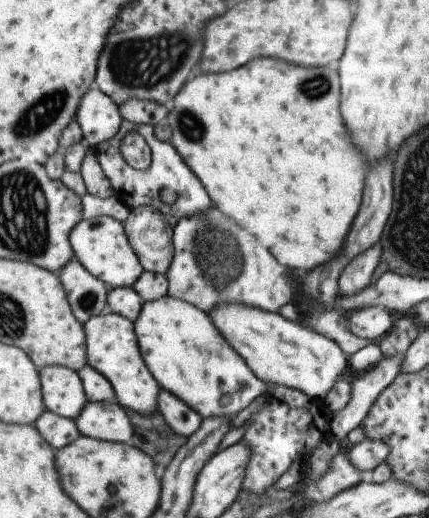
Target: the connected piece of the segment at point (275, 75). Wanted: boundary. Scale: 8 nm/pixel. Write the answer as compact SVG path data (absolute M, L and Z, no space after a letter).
M259 57L249 61L247 65L233 69L229 73L199 73L191 81L187 81L173 96L174 106L167 113L164 122L171 129L171 142L173 149L180 155L183 163L193 172L203 189L213 199L213 205L229 215L239 227L245 227L253 237L257 237L263 247L287 269L301 269L309 271L311 267L317 267L319 263L325 263L327 259L335 257L337 249L341 247L341 241L345 239L345 233L353 221L353 215L357 213L359 199L361 199L361 187L363 187L363 173L365 163L363 157L353 149L353 145L347 139L347 133L343 129L343 123L339 121L339 109L337 109L337 97L339 97L339 83L337 83L337 63L331 63L329 67L297 67L285 61Z

